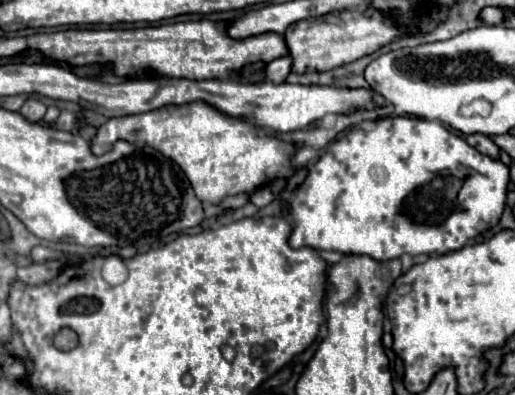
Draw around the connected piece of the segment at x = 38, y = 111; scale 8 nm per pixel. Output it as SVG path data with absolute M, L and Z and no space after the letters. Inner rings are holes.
M28 98L24 102L24 106L20 108L20 114L30 122L40 122L44 118L44 114L46 114L46 106L36 98Z

